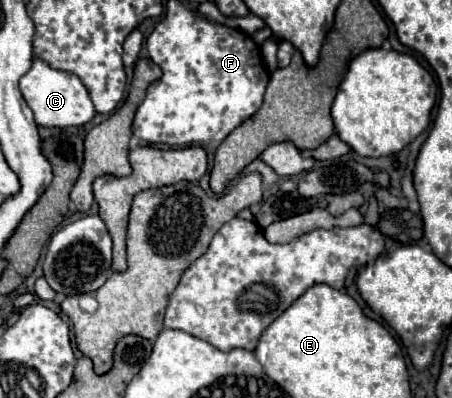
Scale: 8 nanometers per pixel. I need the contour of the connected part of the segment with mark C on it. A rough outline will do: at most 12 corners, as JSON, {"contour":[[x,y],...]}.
{"contour":[[39,58],[21,94],[39,126],[83,126],[97,114],[75,74]]}

